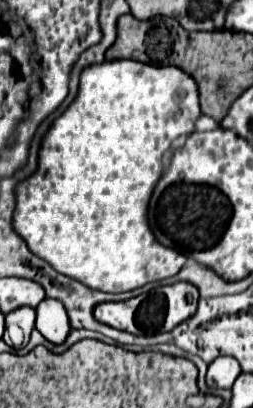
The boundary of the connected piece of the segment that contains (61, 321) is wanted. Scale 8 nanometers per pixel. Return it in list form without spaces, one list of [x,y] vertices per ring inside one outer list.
[[[45,298],[37,306],[37,326],[35,326],[49,342],[61,344],[69,334],[69,318],[63,304],[55,298]]]

